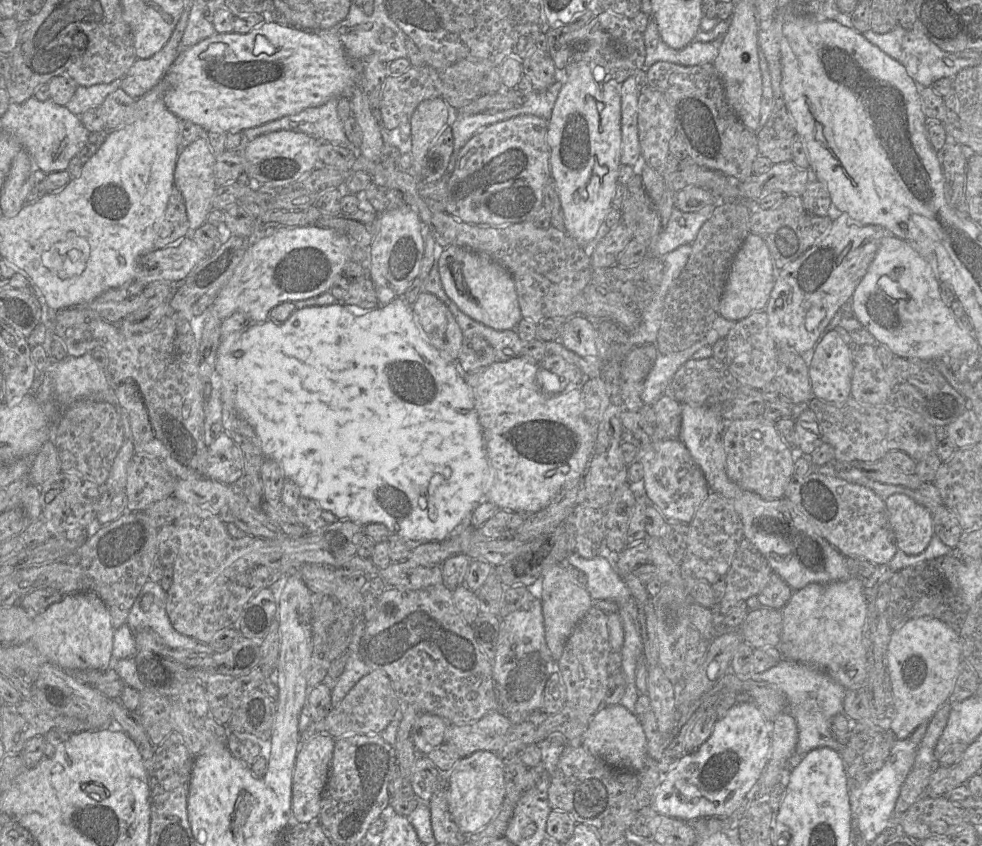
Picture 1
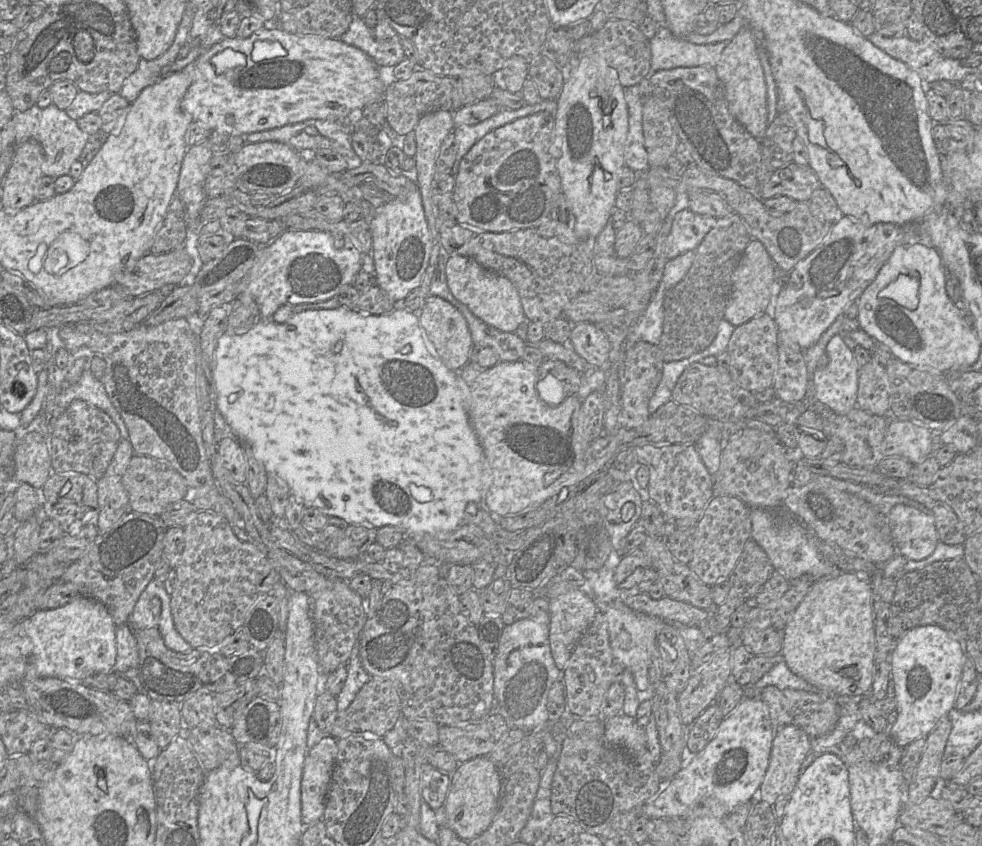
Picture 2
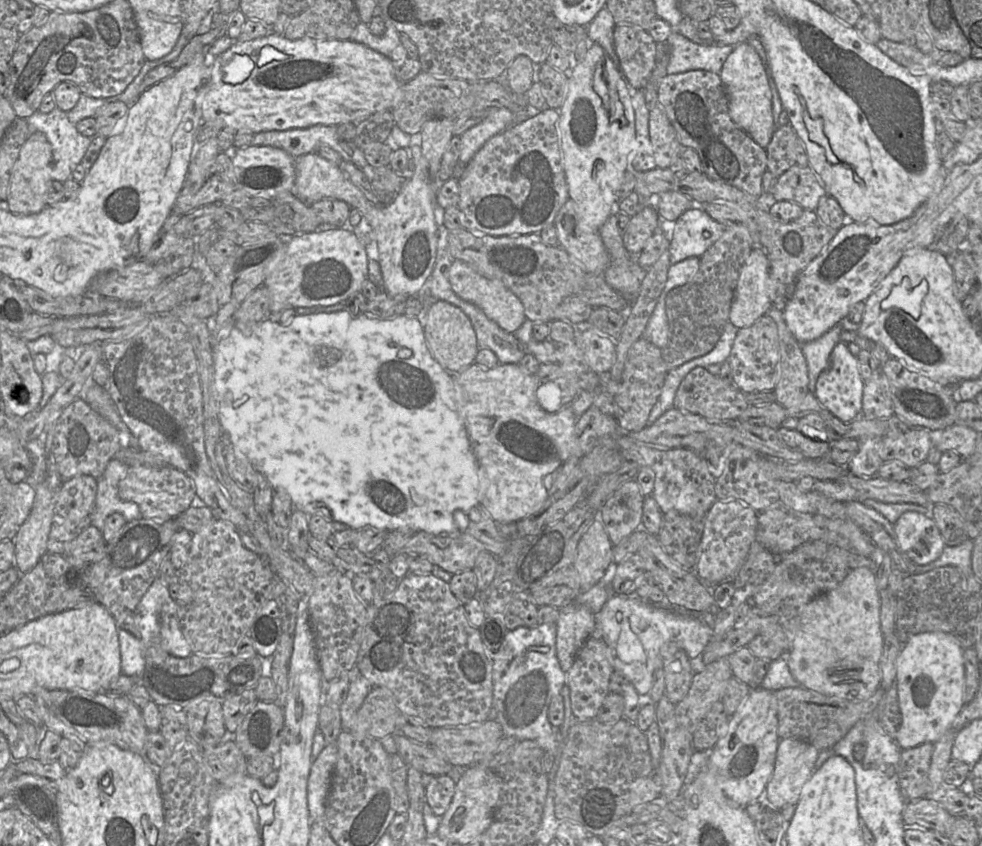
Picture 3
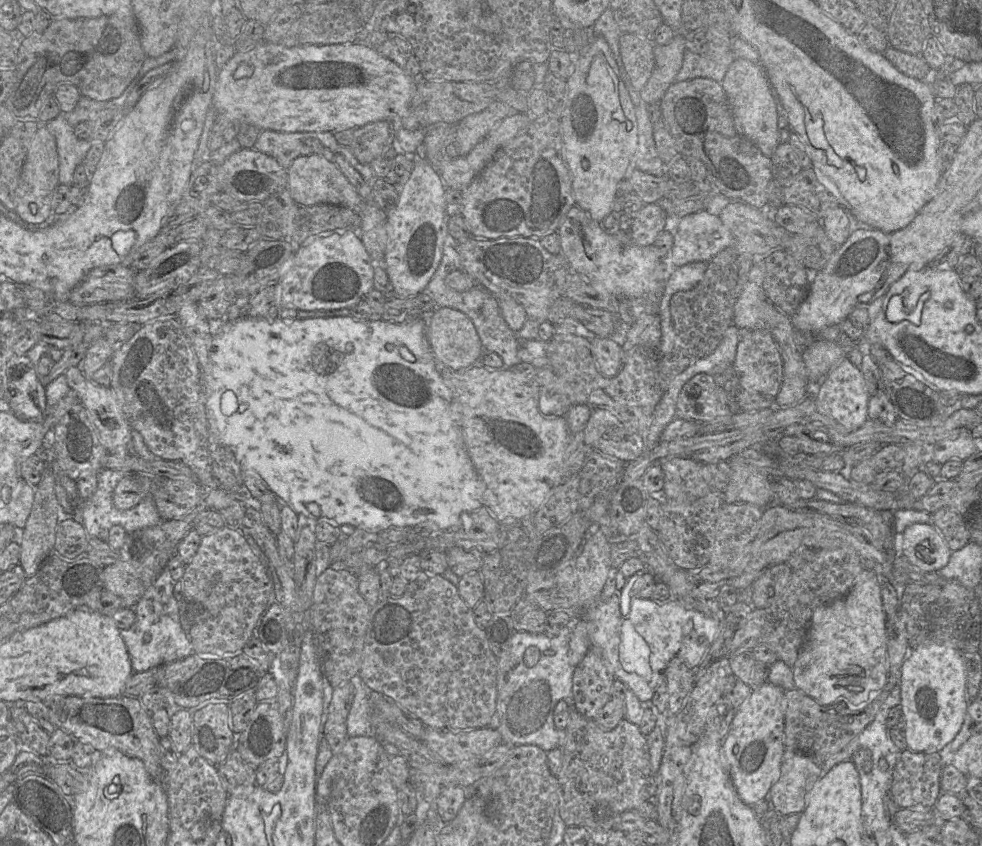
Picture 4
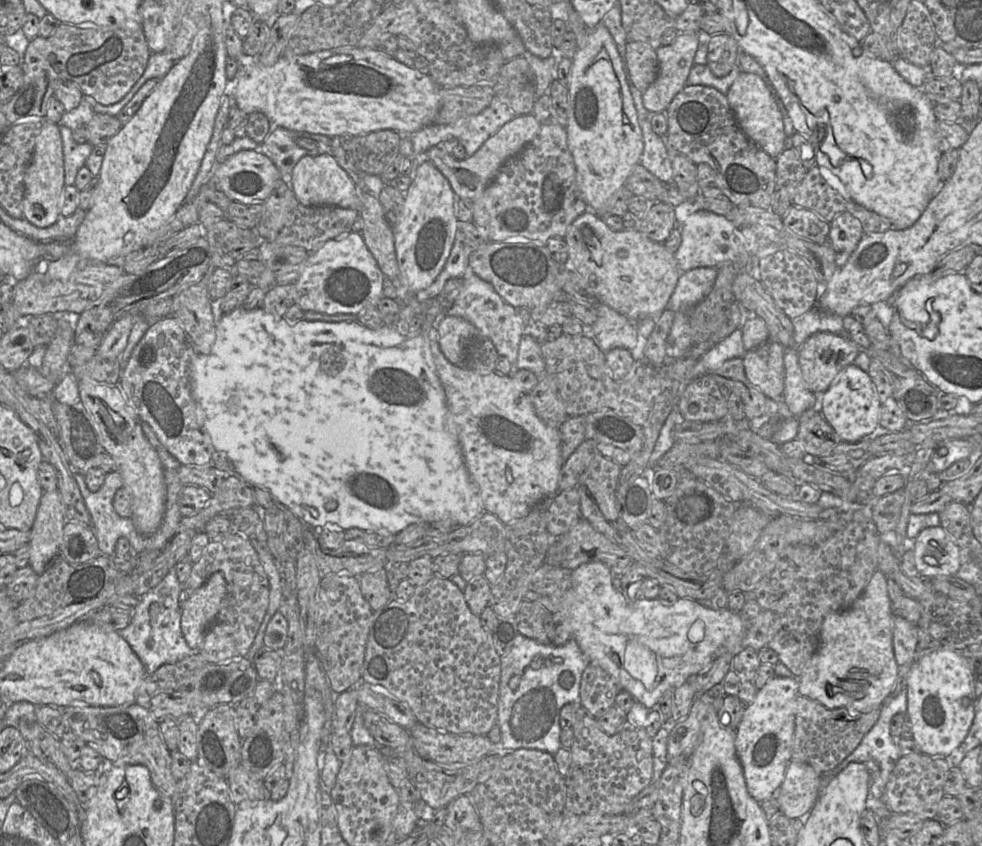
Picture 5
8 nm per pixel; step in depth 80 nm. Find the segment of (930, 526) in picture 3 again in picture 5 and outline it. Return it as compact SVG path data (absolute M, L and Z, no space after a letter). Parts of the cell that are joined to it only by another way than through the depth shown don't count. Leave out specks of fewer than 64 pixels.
M940 526L923 529L912 541L912 550L915 567L926 579L955 576L964 562L964 552Z

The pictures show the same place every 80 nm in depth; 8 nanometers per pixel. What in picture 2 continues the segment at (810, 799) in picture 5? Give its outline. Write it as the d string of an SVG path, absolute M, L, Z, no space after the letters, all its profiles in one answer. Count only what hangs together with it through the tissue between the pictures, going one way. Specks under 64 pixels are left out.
M785 725L777 729L773 739L769 765L759 787L762 800L773 805L780 796L789 796L802 771L802 763L811 750L811 738L799 727Z

